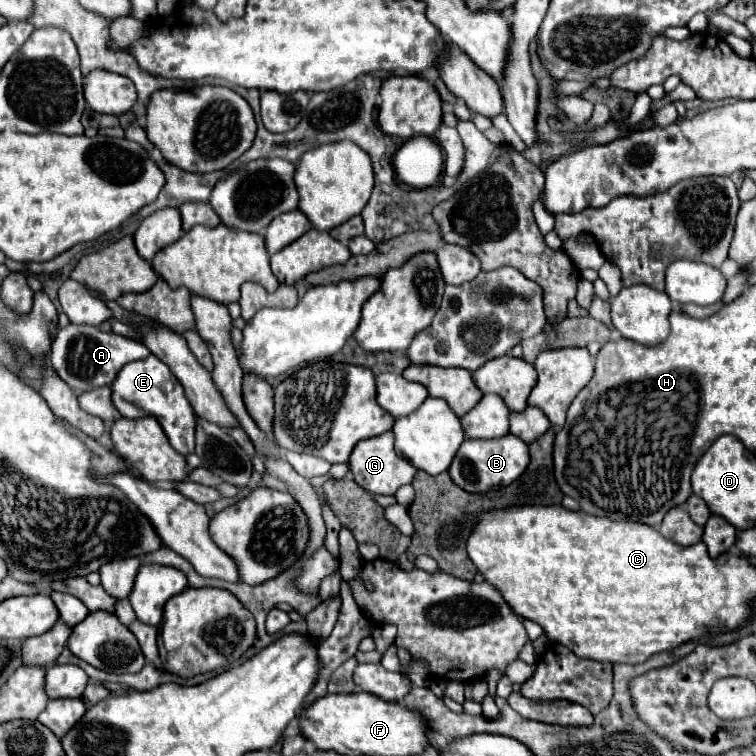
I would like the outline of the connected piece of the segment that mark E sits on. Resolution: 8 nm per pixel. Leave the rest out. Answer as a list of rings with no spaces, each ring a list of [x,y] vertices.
[[[148,356],[146,360],[138,360],[126,364],[116,376],[112,384],[112,402],[118,408],[120,416],[124,418],[140,418],[140,416],[154,416],[160,426],[164,428],[172,448],[180,454],[192,454],[195,450],[196,412],[188,402],[182,384],[170,372],[170,368],[158,360],[156,356]]]

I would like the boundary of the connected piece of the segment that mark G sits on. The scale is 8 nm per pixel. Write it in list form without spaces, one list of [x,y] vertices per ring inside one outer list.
[[[384,432],[384,436],[360,440],[360,444],[356,444],[356,448],[352,450],[348,466],[350,466],[350,472],[354,476],[354,482],[360,484],[370,494],[378,494],[378,496],[380,494],[394,496],[396,490],[404,484],[410,484],[414,474],[416,474],[416,468],[412,468],[412,464],[408,464],[408,460],[404,460],[402,456],[398,456],[394,452],[392,432]]]

